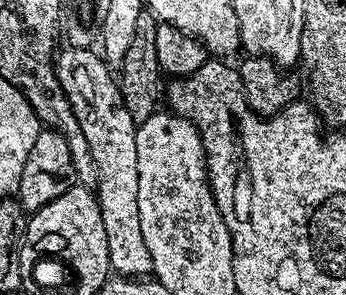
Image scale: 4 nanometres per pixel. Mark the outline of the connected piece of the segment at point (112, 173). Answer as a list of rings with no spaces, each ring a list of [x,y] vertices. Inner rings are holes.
[[[67,46],[56,55],[53,63],[55,73],[61,82],[61,90],[69,98],[73,106],[73,114],[77,114],[77,122],[87,139],[91,157],[95,163],[95,178],[101,222],[105,226],[105,238],[109,242],[109,262],[112,273],[124,278],[143,278],[151,272],[149,246],[145,246],[145,237],[141,234],[141,214],[137,214],[137,138],[136,120],[131,111],[123,105],[123,96],[112,69],[98,51],[90,52],[87,46]]]

